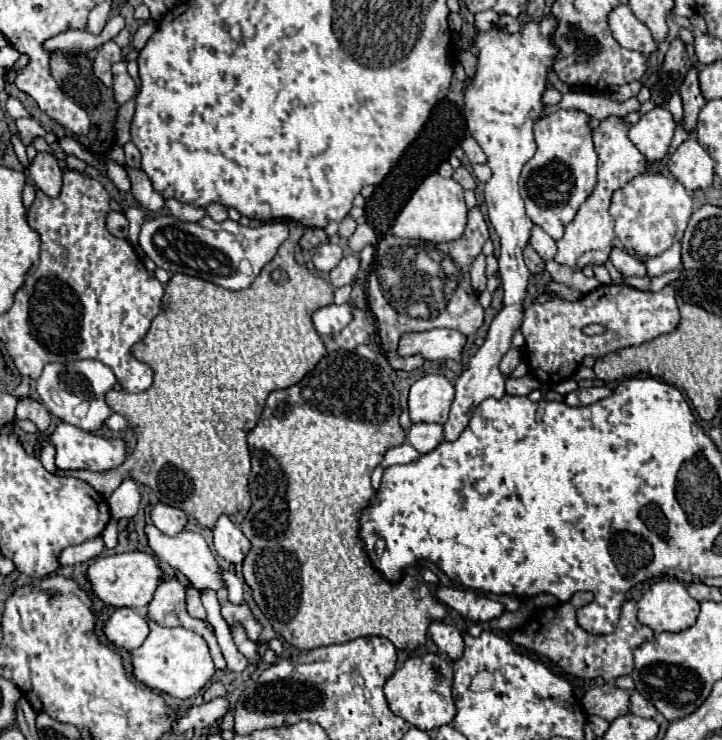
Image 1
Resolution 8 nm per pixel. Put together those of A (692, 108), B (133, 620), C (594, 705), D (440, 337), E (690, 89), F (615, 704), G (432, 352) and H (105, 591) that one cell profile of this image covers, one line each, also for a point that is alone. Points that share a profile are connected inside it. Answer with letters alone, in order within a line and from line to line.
A E
B
C F
D G
H

